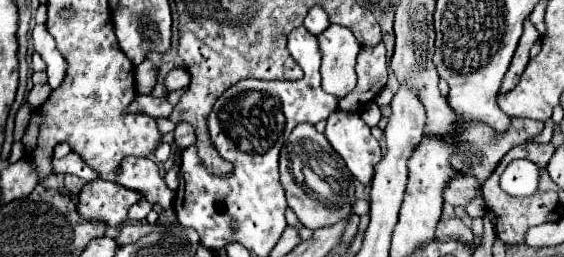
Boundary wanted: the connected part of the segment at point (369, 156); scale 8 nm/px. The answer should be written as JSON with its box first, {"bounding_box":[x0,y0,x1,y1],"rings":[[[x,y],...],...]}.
{"bounding_box":[325,110,381,184],"rings":[[[333,110],[327,118],[325,136],[345,160],[349,172],[361,184],[369,184],[373,178],[373,168],[381,160],[381,148],[359,114]]]}

